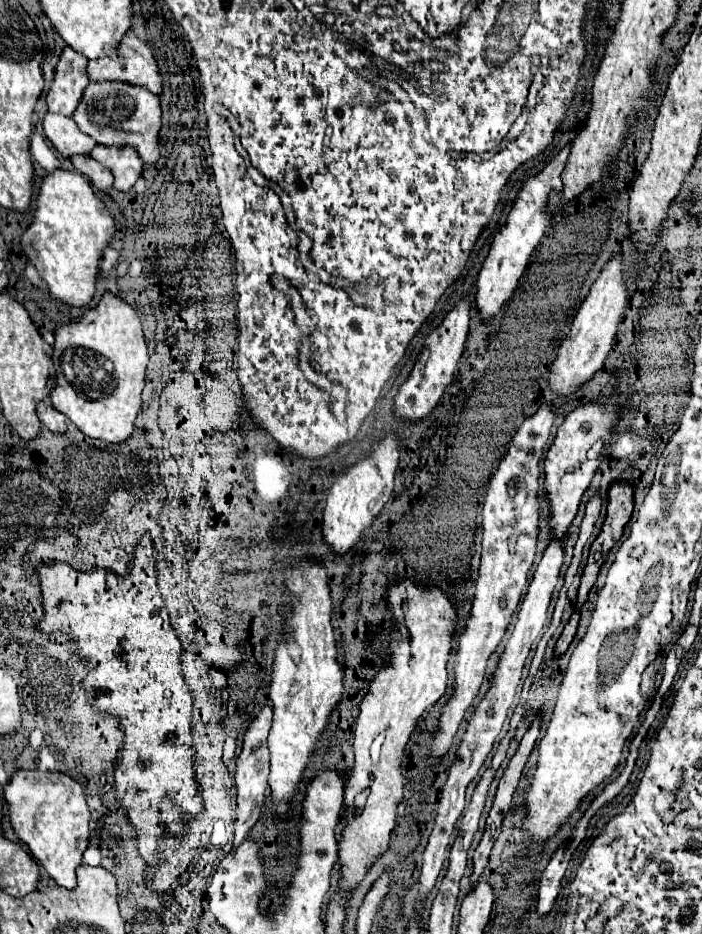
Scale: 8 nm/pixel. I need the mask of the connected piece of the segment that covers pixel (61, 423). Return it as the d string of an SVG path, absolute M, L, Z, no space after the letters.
M49 401L37 403L37 417L43 423L43 427L47 427L53 433L65 433L65 429L67 429L67 417L63 413L59 413Z

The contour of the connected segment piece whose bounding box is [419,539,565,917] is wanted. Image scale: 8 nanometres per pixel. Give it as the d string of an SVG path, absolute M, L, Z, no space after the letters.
M551 541L549 547L545 549L543 553L543 559L539 561L535 573L533 573L533 579L529 583L529 589L527 589L527 595L521 603L521 611L517 615L517 623L515 623L515 629L513 629L513 635L501 655L501 661L497 665L497 671L495 671L495 681L491 683L491 689L485 693L485 697L477 703L475 707L475 713L469 721L469 727L461 739L461 745L457 749L457 757L449 769L449 779L447 783L443 785L441 789L441 801L439 801L439 811L437 811L437 817L435 817L435 825L433 825L433 831L429 835L429 843L425 847L425 853L423 853L423 871L421 871L421 895L419 895L419 917L421 917L421 909L423 909L423 899L425 895L435 887L437 883L437 877L439 877L439 871L443 867L443 861L445 861L445 855L447 855L447 847L449 847L449 841L451 841L451 835L453 835L453 829L455 829L455 823L459 819L459 815L463 813L463 807L465 807L465 789L467 785L471 783L471 779L477 775L477 771L481 769L485 757L489 755L497 735L501 733L503 729L503 723L507 719L507 711L509 711L509 705L513 703L513 697L515 697L515 689L521 681L521 671L523 671L523 665L527 661L527 655L531 651L531 645L535 643L535 639L541 635L543 627L545 627L545 621L547 621L547 609L549 609L549 603L551 603L551 595L553 595L553 589L557 585L557 577L559 577L559 571L561 571L561 565L563 565L563 557L565 557L565 549L563 549L563 541Z

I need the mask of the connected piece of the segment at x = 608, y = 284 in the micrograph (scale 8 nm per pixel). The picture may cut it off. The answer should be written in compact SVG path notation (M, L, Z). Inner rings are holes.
M617 251L605 263L605 267L599 273L599 279L593 283L589 295L583 299L583 303L573 319L571 331L569 331L567 339L561 343L557 359L551 365L549 383L557 395L561 395L561 397L573 395L581 383L591 379L603 367L603 361L605 361L607 353L611 351L611 345L615 341L619 323L621 323L625 307L627 307L627 285L625 283L627 281L625 281L623 251Z

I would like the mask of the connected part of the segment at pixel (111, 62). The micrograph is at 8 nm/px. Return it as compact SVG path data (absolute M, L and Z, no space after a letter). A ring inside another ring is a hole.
M125 35L117 47L117 57L99 57L87 63L91 81L125 81L143 85L151 93L161 93L161 75L151 49L135 35Z

